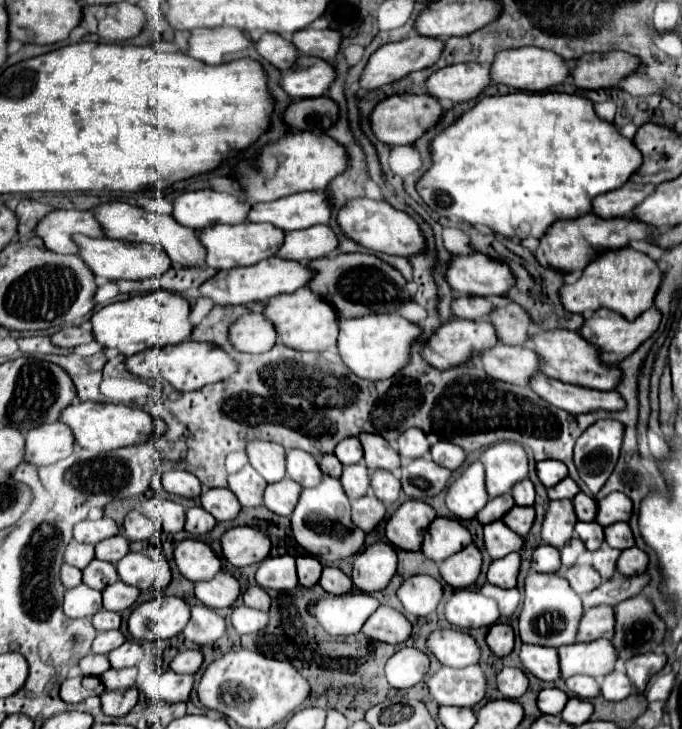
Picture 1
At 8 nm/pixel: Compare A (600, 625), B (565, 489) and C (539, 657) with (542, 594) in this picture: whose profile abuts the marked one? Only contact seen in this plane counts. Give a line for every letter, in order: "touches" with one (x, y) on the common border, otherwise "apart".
A: touches (578, 625)
B: apart
C: touches (540, 645)

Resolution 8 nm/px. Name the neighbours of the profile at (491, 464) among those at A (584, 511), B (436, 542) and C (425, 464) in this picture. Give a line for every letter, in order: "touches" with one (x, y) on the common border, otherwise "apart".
A: apart
B: apart
C: apart

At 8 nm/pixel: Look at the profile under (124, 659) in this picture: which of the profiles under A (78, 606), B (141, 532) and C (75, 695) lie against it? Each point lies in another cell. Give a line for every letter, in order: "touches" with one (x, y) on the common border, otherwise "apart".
A: apart
B: apart
C: apart

